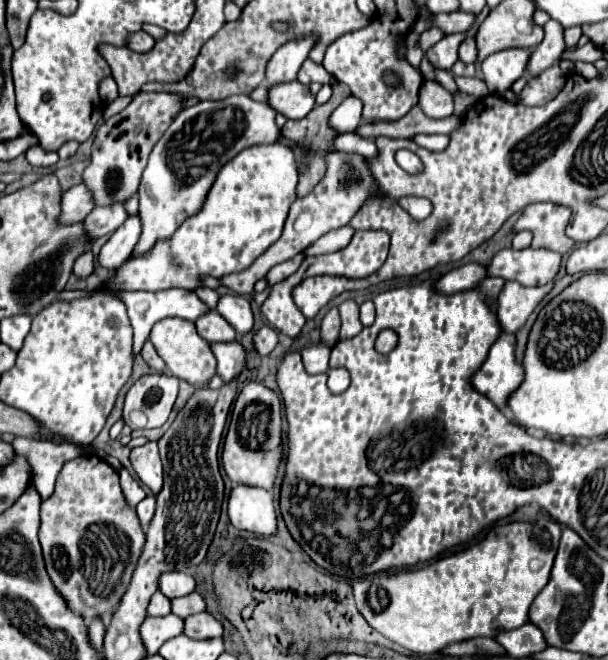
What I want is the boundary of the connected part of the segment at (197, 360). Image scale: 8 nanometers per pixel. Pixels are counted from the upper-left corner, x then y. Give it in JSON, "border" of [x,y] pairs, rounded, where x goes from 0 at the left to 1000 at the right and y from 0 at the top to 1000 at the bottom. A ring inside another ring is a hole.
{"border":[[[270,483],[270,486],[260,486],[253,495],[250,495],[250,505],[247,505],[247,517],[253,520],[260,538],[273,547],[273,556],[276,562],[299,574],[299,577],[309,577],[313,583],[319,583],[322,589],[332,589],[345,580],[345,574],[355,568],[355,541],[352,535],[345,532],[345,523],[326,508],[322,502],[322,492],[316,486],[303,486],[303,483]]]}

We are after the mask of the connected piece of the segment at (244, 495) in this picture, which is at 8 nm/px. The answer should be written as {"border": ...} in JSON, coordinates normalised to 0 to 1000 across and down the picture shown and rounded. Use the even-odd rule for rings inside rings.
{"border":[[[388,735],[375,756],[375,783],[388,802],[431,814],[457,811],[457,786],[447,747],[428,738]]]}

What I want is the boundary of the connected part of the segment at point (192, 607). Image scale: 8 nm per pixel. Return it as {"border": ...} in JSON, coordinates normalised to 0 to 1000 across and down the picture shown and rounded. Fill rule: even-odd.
{"border":[[[326,898],[283,908],[283,929],[299,938],[322,932],[322,929],[332,929],[332,926],[339,926],[339,914],[336,914],[332,902],[326,902]]]}

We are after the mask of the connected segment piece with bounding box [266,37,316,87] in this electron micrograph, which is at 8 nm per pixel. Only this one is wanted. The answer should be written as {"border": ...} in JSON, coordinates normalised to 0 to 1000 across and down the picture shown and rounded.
{"border":[[[490,56],[477,62],[474,68],[461,71],[438,102],[438,126],[441,132],[451,132],[454,126],[477,126],[487,123],[490,105],[507,86],[507,77],[516,68],[516,56]]]}

